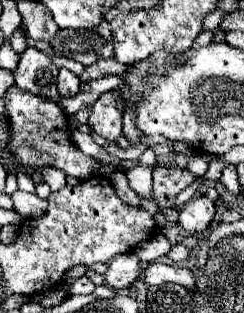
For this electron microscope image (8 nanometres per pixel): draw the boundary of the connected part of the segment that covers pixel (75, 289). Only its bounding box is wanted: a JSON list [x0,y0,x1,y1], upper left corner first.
[70,277,96,295]

